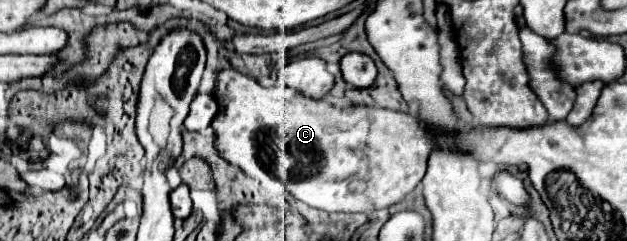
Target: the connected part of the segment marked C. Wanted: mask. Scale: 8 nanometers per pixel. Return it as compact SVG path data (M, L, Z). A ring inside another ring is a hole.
M238 71L218 73L218 87L214 93L216 97L220 97L220 113L212 121L212 129L216 133L214 147L218 155L230 165L240 167L246 175L250 175L250 161L256 159L256 163L264 171L274 171L274 175L284 183L292 197L328 213L368 213L396 205L422 181L430 151L440 141L446 141L444 137L422 129L420 121L414 115L374 107L340 109L324 99L306 97L304 93L298 93L284 83L262 87L256 79L246 77Z

